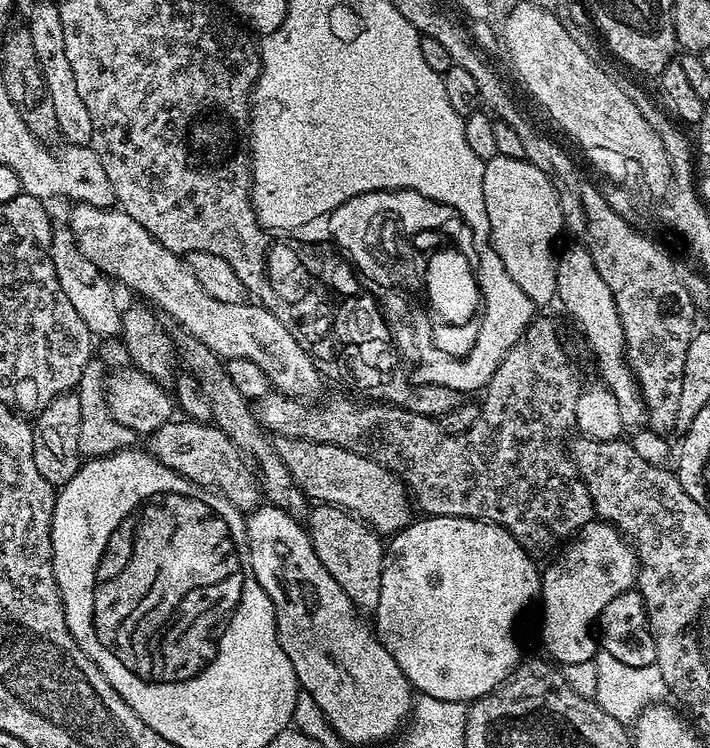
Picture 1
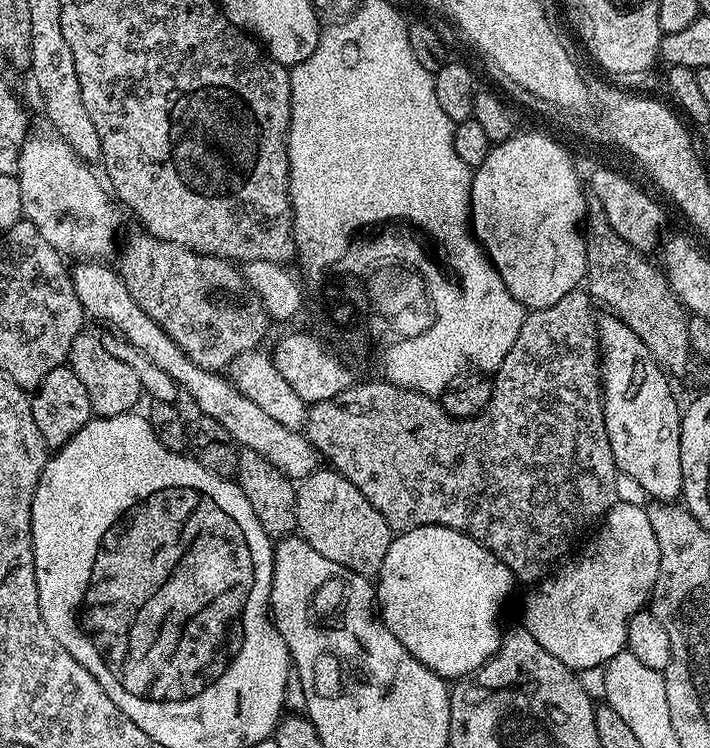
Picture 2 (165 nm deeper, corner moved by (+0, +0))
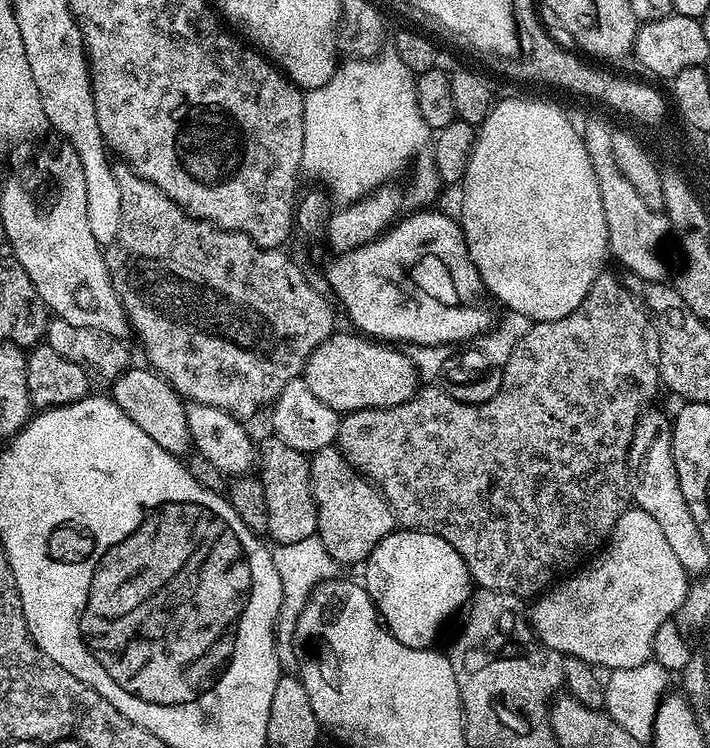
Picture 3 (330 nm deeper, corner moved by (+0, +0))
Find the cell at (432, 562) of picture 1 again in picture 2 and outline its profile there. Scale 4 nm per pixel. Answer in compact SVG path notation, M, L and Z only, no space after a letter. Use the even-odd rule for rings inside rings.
M422 526L399 533L390 550L386 550L375 585L378 615L390 634L394 634L422 666L445 678L467 678L500 648L502 632L496 629L496 615L512 584L514 577L509 568L474 538L446 526Z

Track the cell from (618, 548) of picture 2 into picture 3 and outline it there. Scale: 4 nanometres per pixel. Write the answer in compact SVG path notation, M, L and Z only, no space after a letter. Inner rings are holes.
M629 506L622 518L618 518L610 539L599 555L539 593L531 601L532 608L530 604L526 615L537 640L565 658L573 656L600 670L642 666L653 659L652 647L658 626L669 623L685 607L684 599L689 587L689 573L685 572L682 562L678 562L674 550L666 543L658 522L654 522L646 510Z

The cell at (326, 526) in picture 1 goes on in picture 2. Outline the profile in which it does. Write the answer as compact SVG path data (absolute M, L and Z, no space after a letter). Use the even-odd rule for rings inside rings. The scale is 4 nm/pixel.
M328 466L317 467L305 480L296 484L296 532L306 543L314 546L318 554L330 558L330 562L338 562L338 566L369 578L379 573L386 558L386 550L390 550L394 539L393 530L386 518L382 518L382 514L378 514L378 510L374 510L374 506L366 502L362 490L358 490L354 482Z

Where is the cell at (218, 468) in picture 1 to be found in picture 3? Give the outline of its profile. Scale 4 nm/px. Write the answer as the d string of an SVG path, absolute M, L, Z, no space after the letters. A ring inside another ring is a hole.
M275 434L269 435L269 440L265 444L261 443L258 448L258 479L262 490L266 490L267 535L273 536L276 544L297 542L316 535L318 510L312 493L310 460L305 453L294 450L294 446L286 446L286 442L282 442Z

